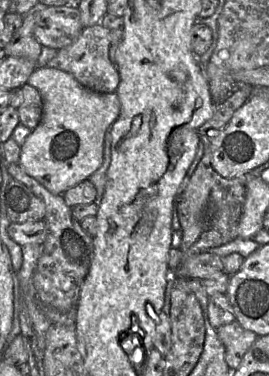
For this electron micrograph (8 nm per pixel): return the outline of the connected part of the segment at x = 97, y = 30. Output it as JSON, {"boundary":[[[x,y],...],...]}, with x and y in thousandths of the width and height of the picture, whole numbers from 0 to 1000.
{"boundary":[[[357,64],[323,74],[309,74],[294,98],[257,122],[212,133],[212,144],[193,154],[171,178],[212,181],[260,194],[275,207],[312,231],[364,247],[420,247],[435,242],[446,221],[446,199],[424,168],[413,165],[405,152],[405,128],[413,114],[409,80]]]}

